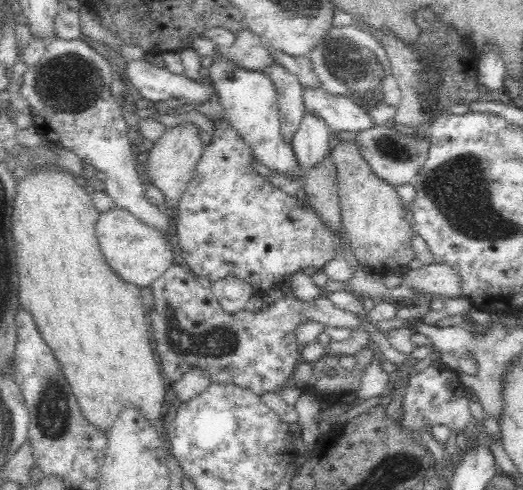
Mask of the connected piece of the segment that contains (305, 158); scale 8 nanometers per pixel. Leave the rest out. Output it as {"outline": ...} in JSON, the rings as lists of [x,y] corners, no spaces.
{"outline":[[[313,111],[304,112],[291,142],[303,174],[308,168],[324,161],[324,158],[330,154],[330,134],[329,125],[323,117],[319,117]]]}

